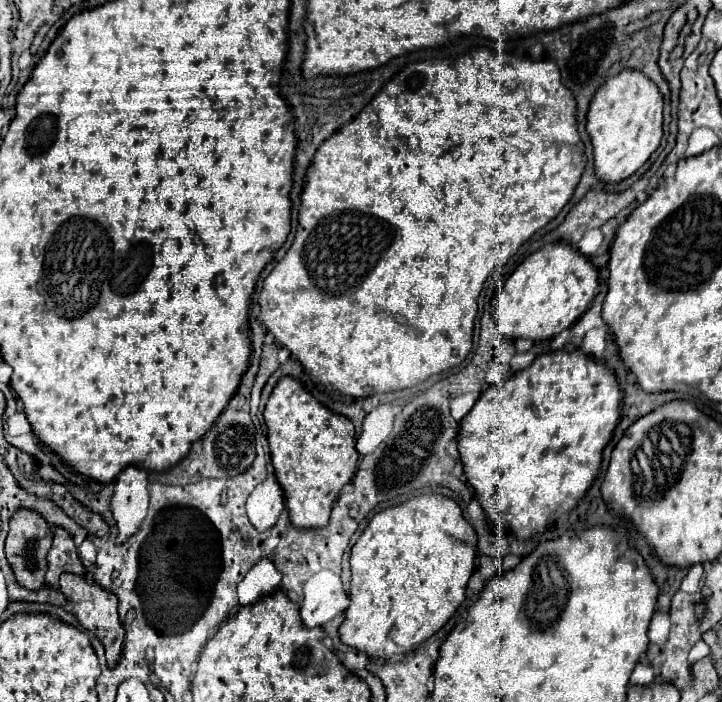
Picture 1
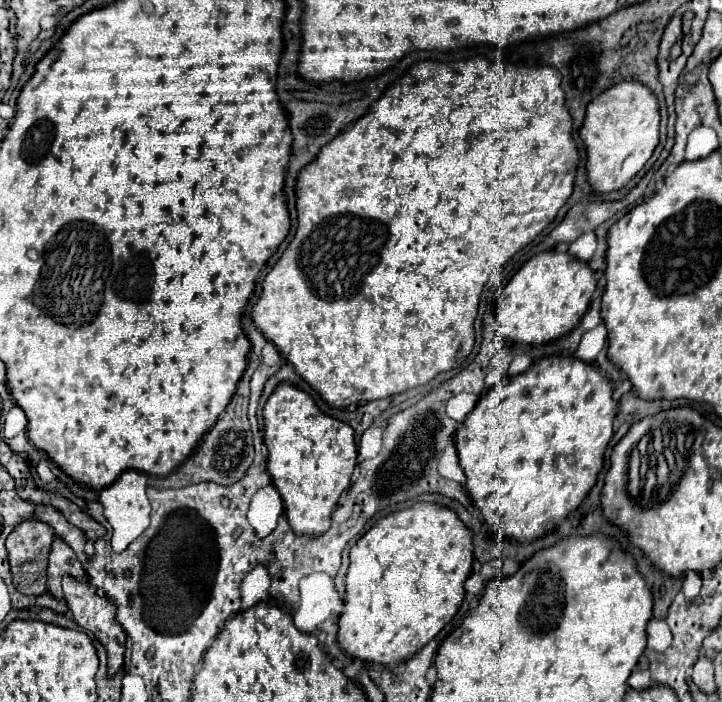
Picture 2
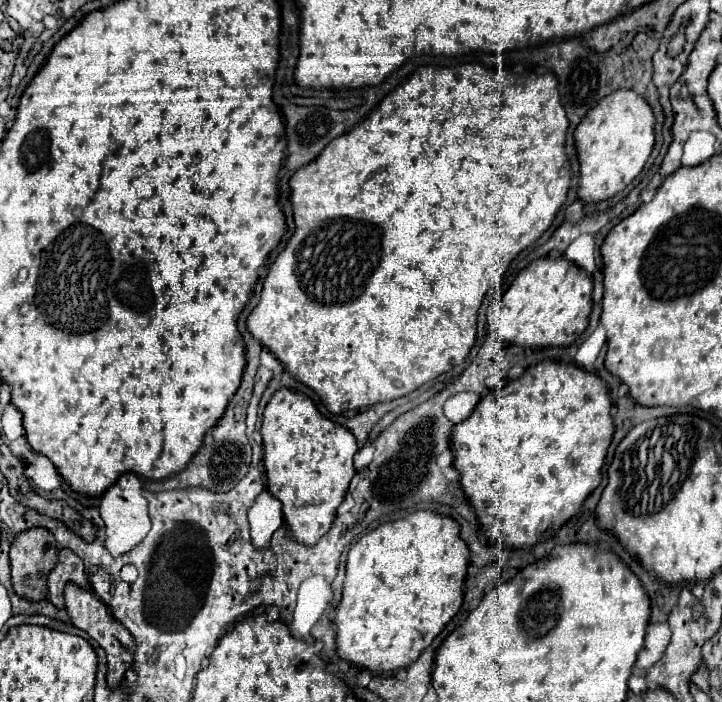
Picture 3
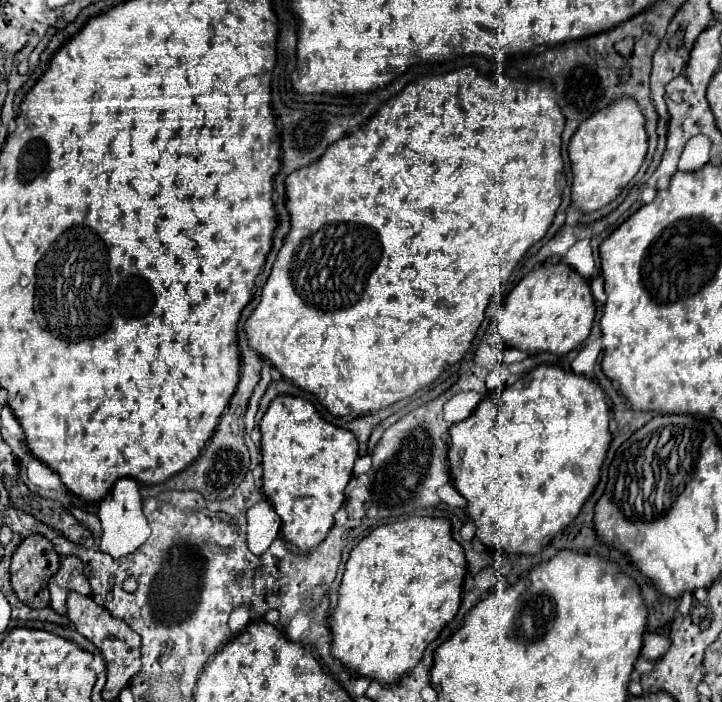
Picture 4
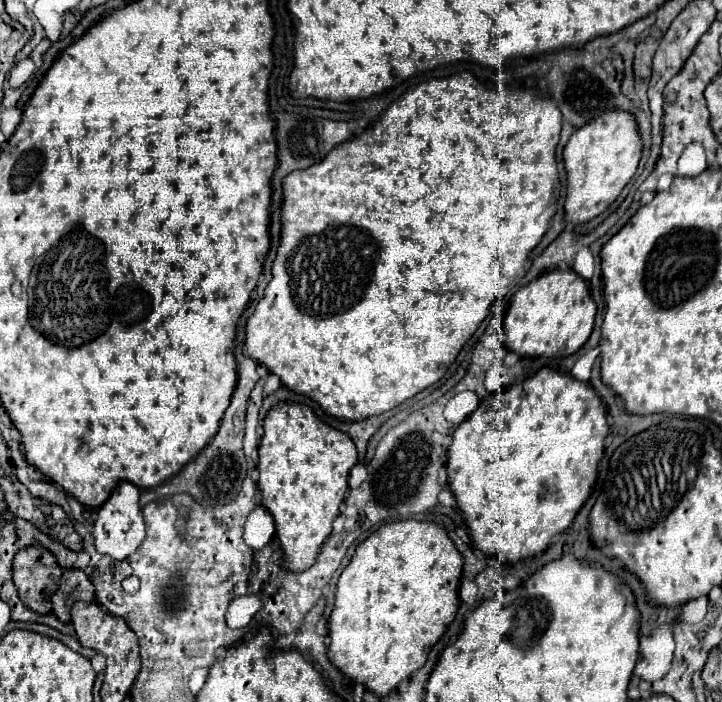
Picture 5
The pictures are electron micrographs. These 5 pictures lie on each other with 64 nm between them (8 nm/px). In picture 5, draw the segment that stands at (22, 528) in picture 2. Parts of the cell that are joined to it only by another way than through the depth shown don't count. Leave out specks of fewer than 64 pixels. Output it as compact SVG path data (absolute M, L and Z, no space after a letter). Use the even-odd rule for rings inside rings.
M40 544L26 546L16 552L12 562L14 586L20 600L38 614L52 612L50 596L60 582L62 568L56 562L56 556Z

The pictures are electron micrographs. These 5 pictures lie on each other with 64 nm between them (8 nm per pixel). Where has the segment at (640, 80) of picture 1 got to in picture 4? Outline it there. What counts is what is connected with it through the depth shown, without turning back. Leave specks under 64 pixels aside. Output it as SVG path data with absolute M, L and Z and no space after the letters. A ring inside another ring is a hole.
M620 96L618 100L608 104L608 108L594 112L574 132L568 154L574 172L572 204L582 212L594 212L612 202L636 176L648 154L646 118L638 102L632 96Z

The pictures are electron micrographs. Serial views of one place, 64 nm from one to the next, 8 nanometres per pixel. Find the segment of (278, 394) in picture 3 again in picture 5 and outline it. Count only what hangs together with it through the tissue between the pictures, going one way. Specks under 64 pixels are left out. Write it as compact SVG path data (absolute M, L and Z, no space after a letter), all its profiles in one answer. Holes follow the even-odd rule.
M280 402L264 418L264 436L258 452L260 502L276 520L276 538L286 556L284 562L300 572L314 564L316 552L320 552L320 546L332 532L332 522L348 490L350 468L358 462L356 444L348 434L316 418L310 406Z

